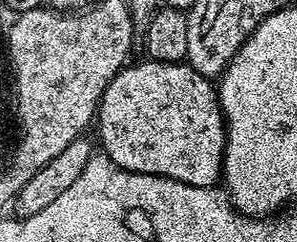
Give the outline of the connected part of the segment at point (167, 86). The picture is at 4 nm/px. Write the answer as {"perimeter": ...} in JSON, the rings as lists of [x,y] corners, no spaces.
{"perimeter":[[[150,59],[142,60],[137,62],[136,65],[131,63],[120,69],[118,75],[105,87],[103,97],[99,101],[99,112],[97,114],[99,141],[103,144],[100,145],[102,152],[106,153],[113,163],[117,163],[117,167],[121,167],[125,171],[168,177],[174,181],[189,183],[193,187],[201,187],[202,189],[212,188],[223,176],[223,152],[227,142],[227,124],[223,121],[223,108],[219,106],[219,94],[212,78],[201,75],[192,65],[186,63],[161,63]]]}

